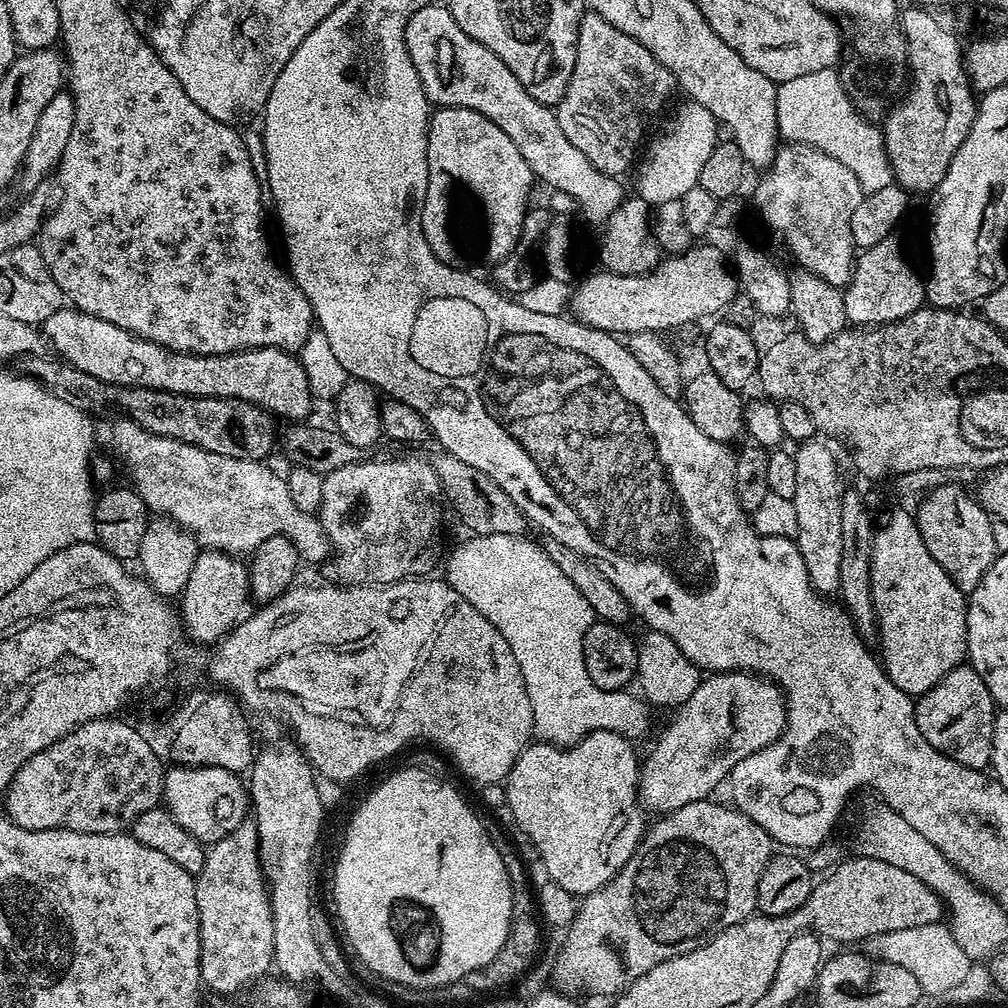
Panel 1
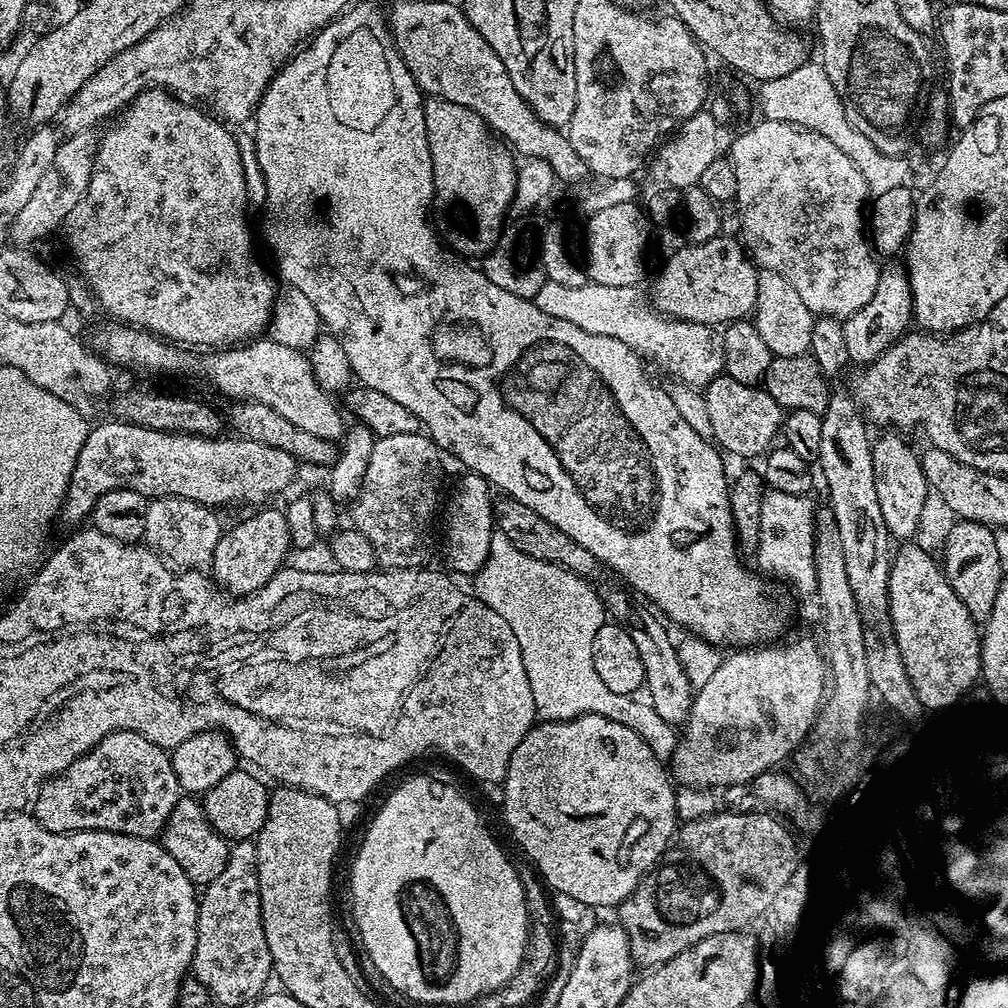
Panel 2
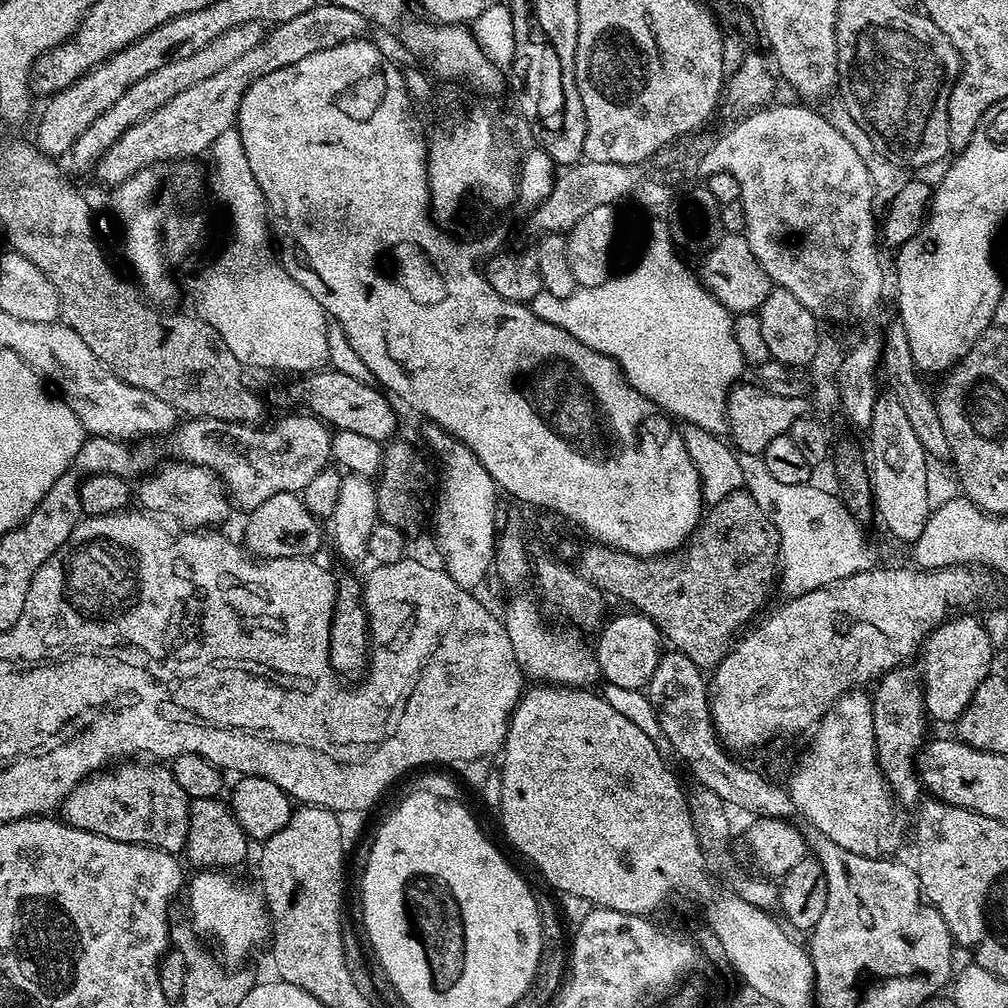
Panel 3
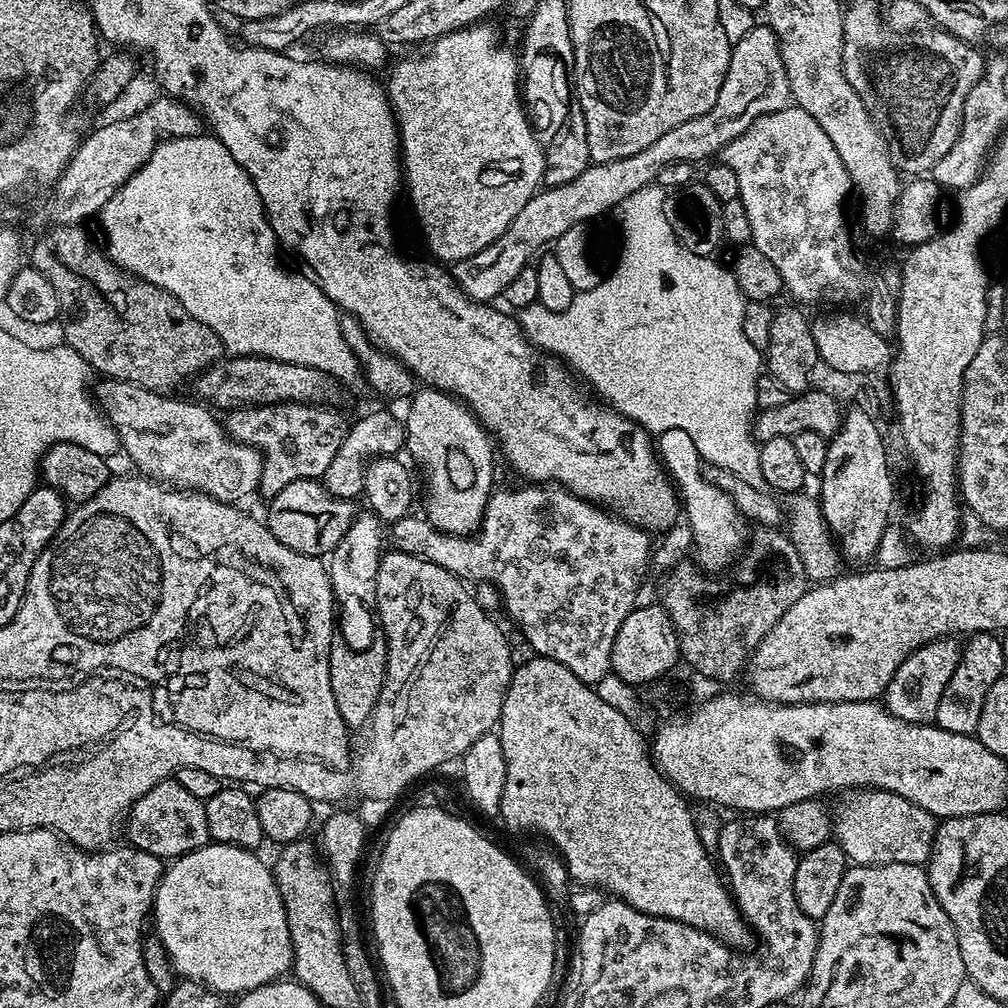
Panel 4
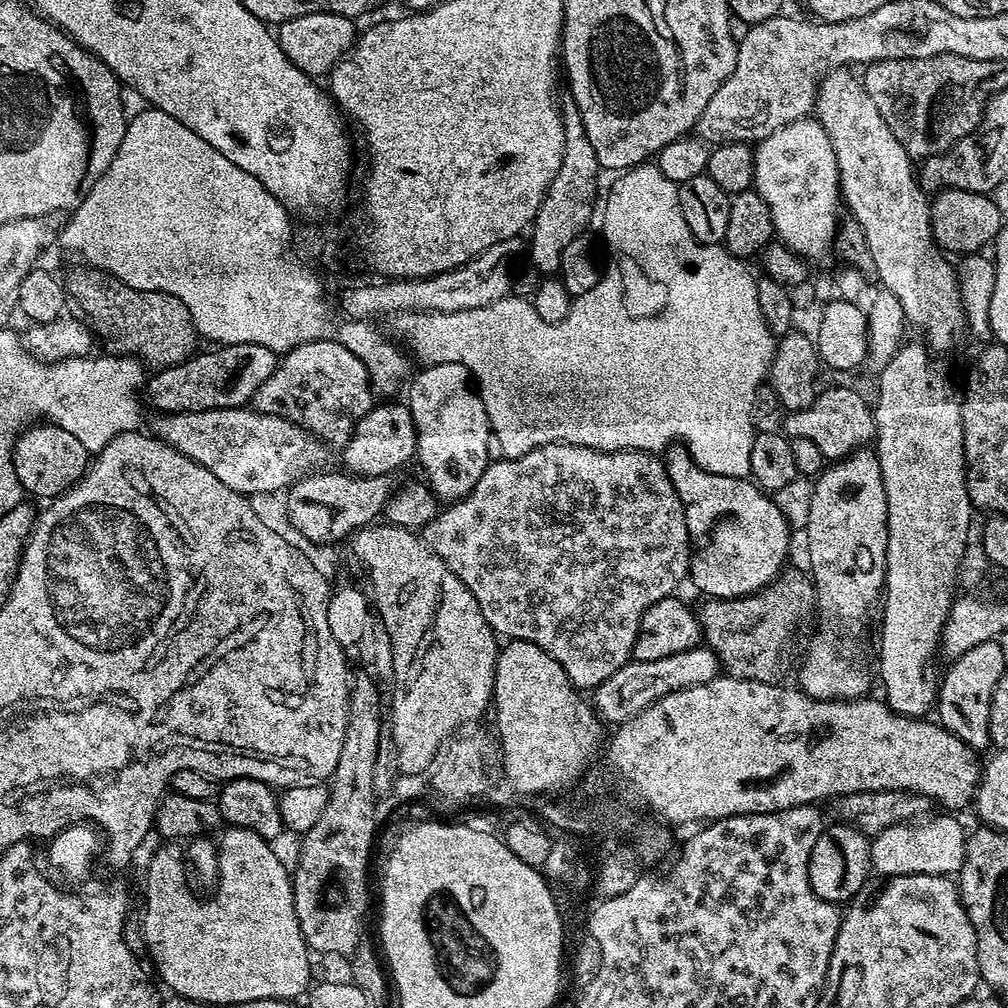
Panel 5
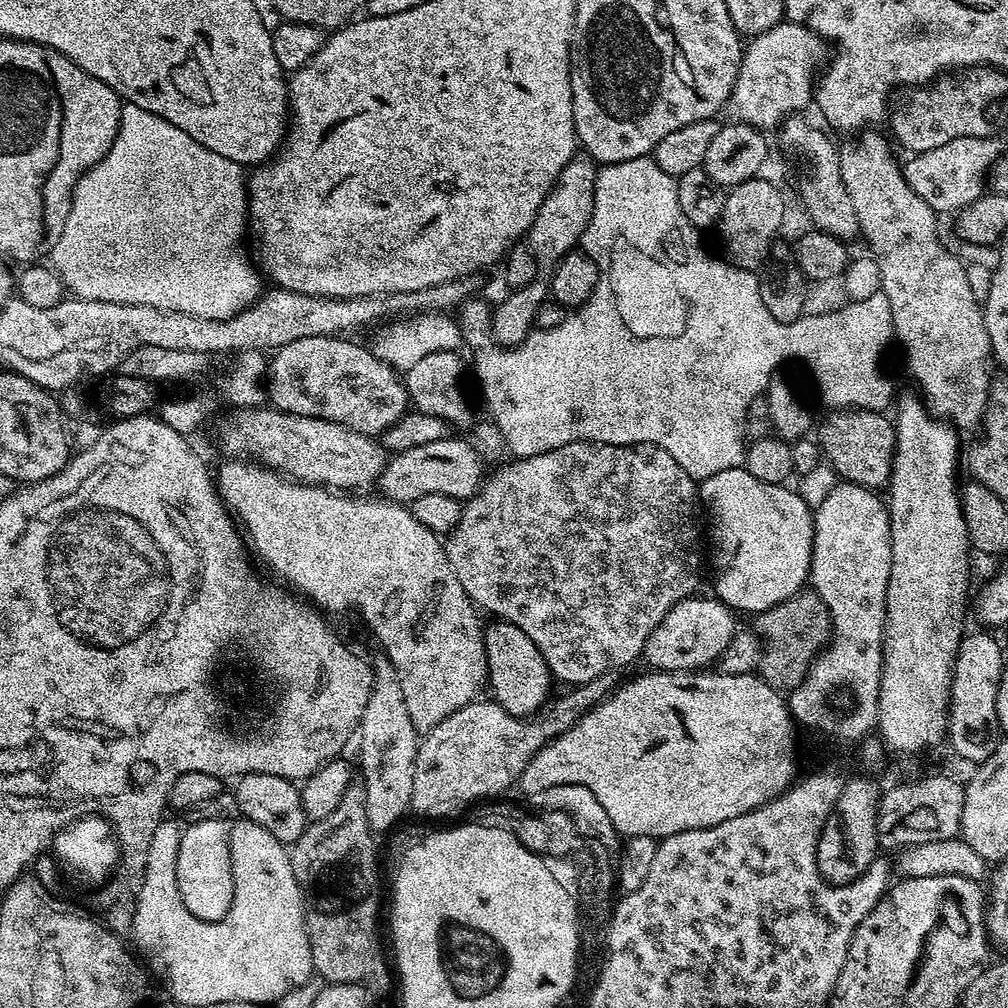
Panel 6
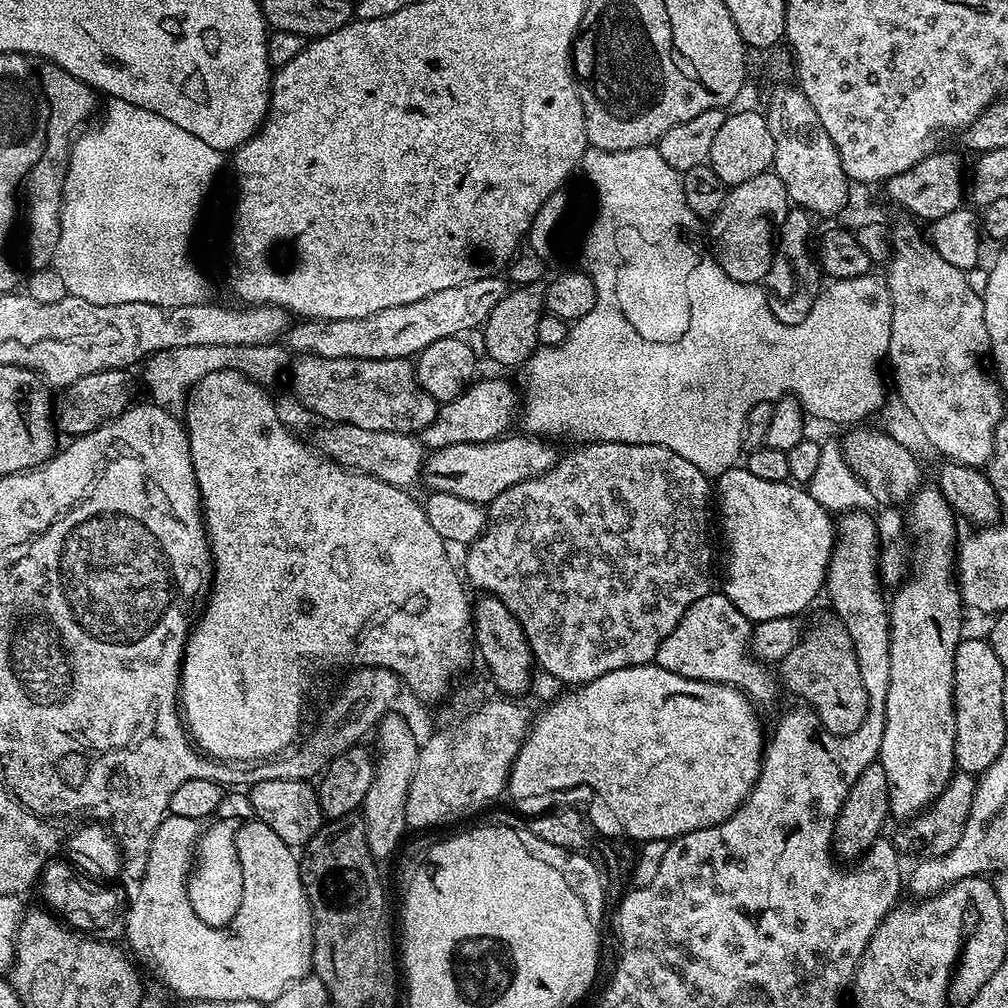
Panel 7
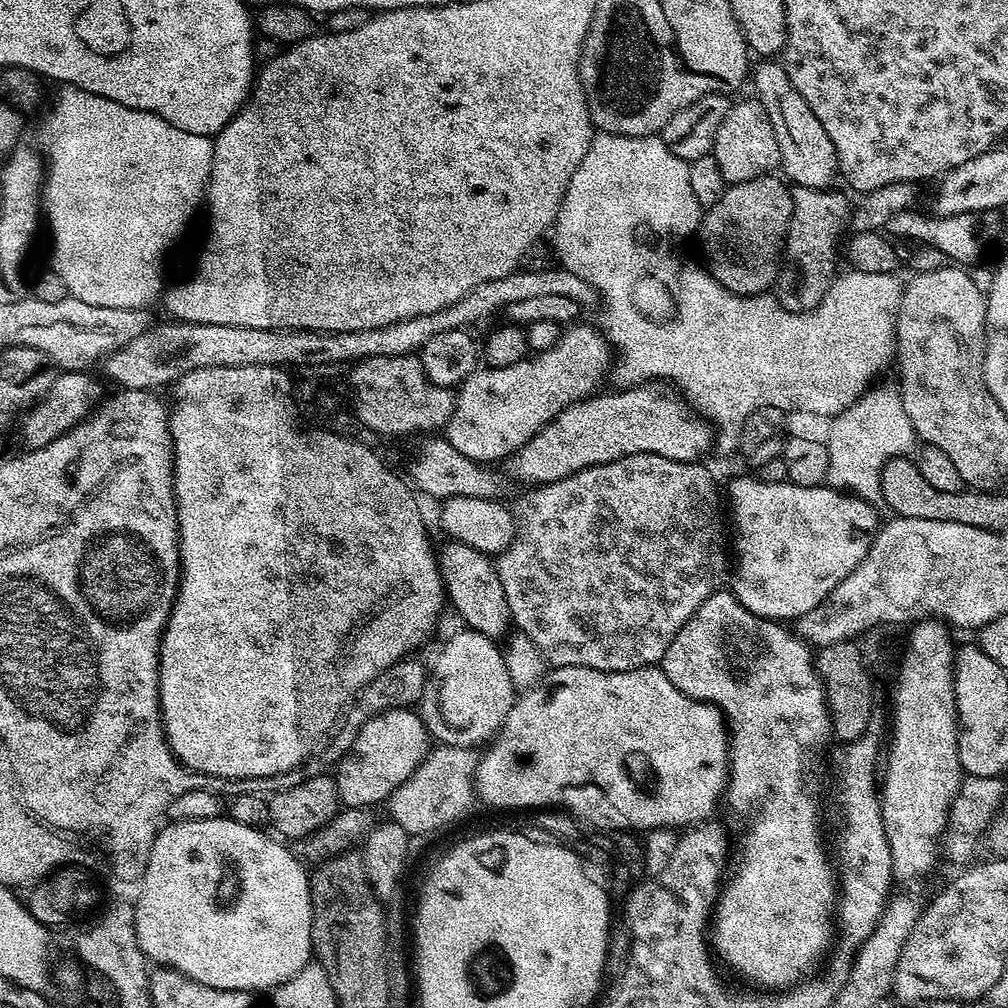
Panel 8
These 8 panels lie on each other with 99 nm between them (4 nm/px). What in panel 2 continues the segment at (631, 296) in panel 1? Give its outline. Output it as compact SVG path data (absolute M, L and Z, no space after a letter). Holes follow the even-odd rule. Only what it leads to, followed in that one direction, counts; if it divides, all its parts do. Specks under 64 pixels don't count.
M719 235L710 242L685 243L664 264L664 269L652 284L651 303L657 312L673 320L689 320L692 324L727 326L733 320L742 320L753 315L758 298L757 265L750 259L743 243L735 236Z

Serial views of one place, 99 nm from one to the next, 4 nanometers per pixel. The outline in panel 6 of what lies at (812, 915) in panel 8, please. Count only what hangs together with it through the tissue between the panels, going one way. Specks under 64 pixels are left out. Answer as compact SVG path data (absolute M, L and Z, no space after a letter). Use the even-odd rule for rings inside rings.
M693 594L687 600L678 602L658 622L654 634L646 638L642 657L649 669L657 672L694 672L715 665L720 659L722 650L730 646L732 637L738 631L737 617L733 609L711 595Z

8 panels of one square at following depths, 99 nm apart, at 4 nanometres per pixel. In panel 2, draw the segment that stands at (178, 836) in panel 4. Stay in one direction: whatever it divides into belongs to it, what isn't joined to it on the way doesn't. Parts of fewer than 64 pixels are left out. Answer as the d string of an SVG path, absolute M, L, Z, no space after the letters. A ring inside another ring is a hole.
M111 732L76 761L70 762L60 775L45 780L34 795L30 812L42 827L51 832L117 832L156 838L164 831L170 810L174 810L181 795L178 778L174 778L172 757L165 749L137 732Z

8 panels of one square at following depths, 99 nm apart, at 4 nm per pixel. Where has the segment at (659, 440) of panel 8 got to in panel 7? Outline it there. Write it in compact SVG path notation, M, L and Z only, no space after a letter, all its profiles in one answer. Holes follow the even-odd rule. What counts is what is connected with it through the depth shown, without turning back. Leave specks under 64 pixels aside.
M505 434L498 440L482 442L481 444L454 444L429 451L422 469L422 484L425 484L425 489L434 492L449 492L458 498L466 498L475 504L487 506L491 504L492 500L502 490L508 490L510 486L514 486L523 480L541 476L543 472L550 470L556 465L558 451L556 452L555 446L552 445L555 443L551 439L541 438L531 434L512 435Z

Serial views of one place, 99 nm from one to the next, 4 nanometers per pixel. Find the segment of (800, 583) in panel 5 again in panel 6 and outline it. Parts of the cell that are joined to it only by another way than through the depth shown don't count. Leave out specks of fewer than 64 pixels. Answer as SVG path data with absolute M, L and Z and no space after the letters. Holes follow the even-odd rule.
M801 590L778 606L755 613L754 620L755 631L762 641L758 675L777 692L787 694L806 678L813 660L827 648L832 638L832 619L826 610L826 602L822 602L814 590Z

